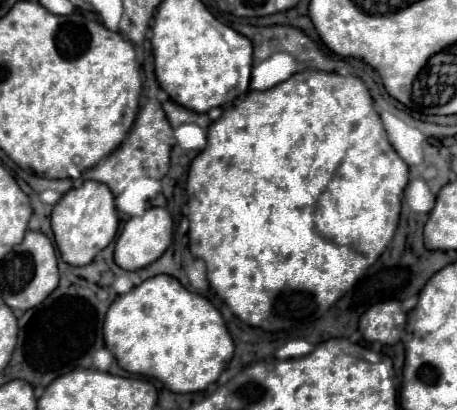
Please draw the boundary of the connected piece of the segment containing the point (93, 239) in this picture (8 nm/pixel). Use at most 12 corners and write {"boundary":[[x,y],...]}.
{"boundary":[[84,181],[52,209],[70,265],[88,265],[118,231],[114,195]]}

